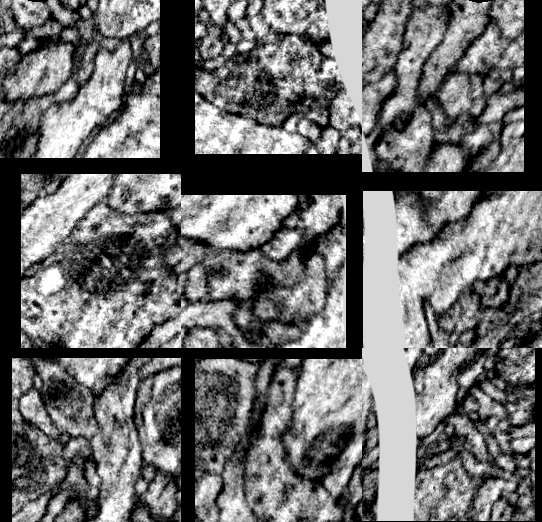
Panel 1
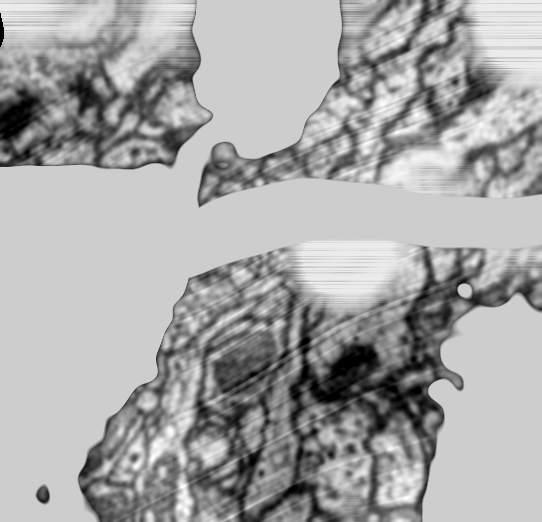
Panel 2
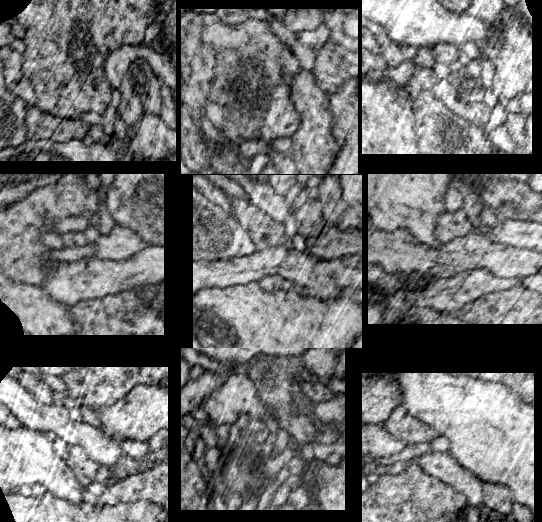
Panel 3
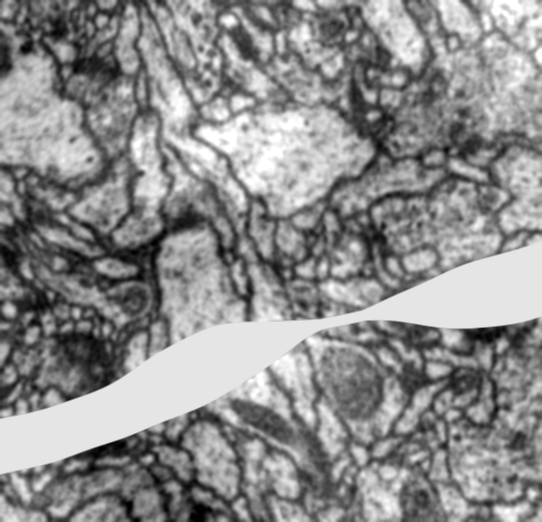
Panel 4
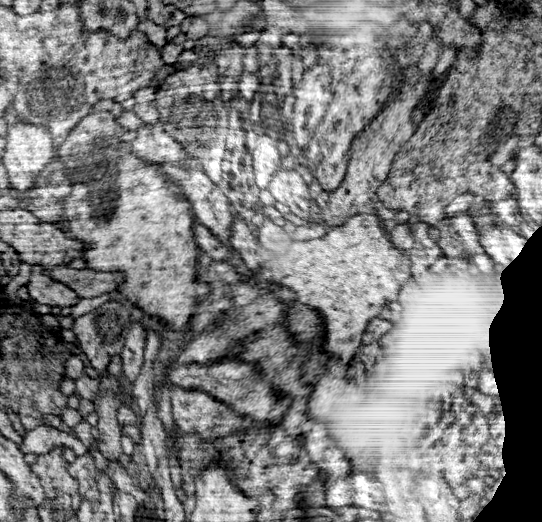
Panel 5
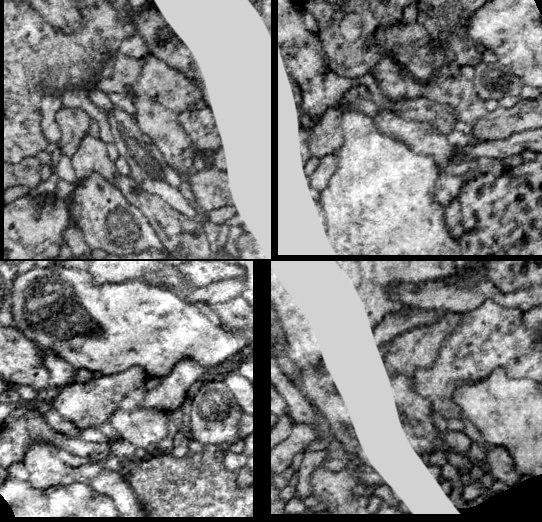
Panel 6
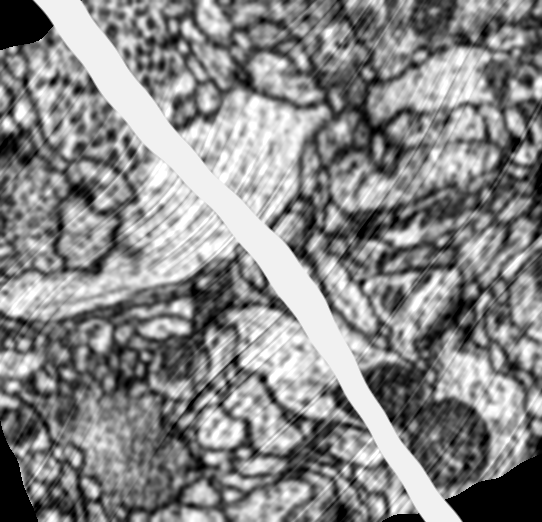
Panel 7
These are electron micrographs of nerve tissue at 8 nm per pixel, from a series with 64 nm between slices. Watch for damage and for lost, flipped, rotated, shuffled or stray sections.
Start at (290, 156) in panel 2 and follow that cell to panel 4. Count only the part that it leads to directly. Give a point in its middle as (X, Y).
(307, 221)

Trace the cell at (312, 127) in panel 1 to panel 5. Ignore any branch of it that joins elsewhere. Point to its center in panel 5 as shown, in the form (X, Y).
(392, 312)

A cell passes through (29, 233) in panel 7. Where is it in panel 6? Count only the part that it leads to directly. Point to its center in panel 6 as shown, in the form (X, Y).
(486, 337)

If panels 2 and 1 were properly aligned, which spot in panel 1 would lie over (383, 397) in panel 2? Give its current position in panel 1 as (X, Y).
(341, 486)

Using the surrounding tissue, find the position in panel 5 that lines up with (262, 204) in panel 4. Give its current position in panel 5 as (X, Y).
(288, 268)

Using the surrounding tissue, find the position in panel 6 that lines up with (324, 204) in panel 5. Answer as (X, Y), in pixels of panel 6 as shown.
(306, 126)

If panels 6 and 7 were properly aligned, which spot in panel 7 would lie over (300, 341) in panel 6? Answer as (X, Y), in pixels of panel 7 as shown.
(179, 267)

